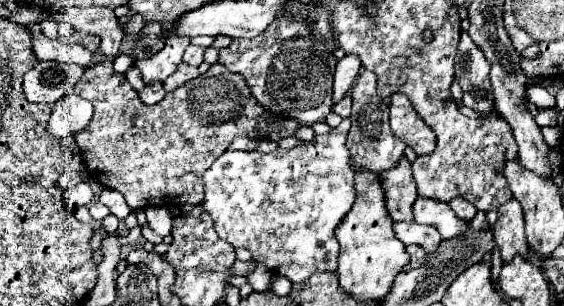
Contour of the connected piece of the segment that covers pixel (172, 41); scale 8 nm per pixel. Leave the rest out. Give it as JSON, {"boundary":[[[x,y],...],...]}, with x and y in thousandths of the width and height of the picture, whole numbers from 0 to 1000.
{"boundary":[[[301,114],[294,127],[294,147],[287,167],[280,167],[266,193],[241,193],[238,212],[248,232],[255,271],[273,271],[273,265],[291,265],[298,245],[312,232],[312,219],[323,206],[323,180],[330,154],[337,147],[337,121],[316,121]]]}

